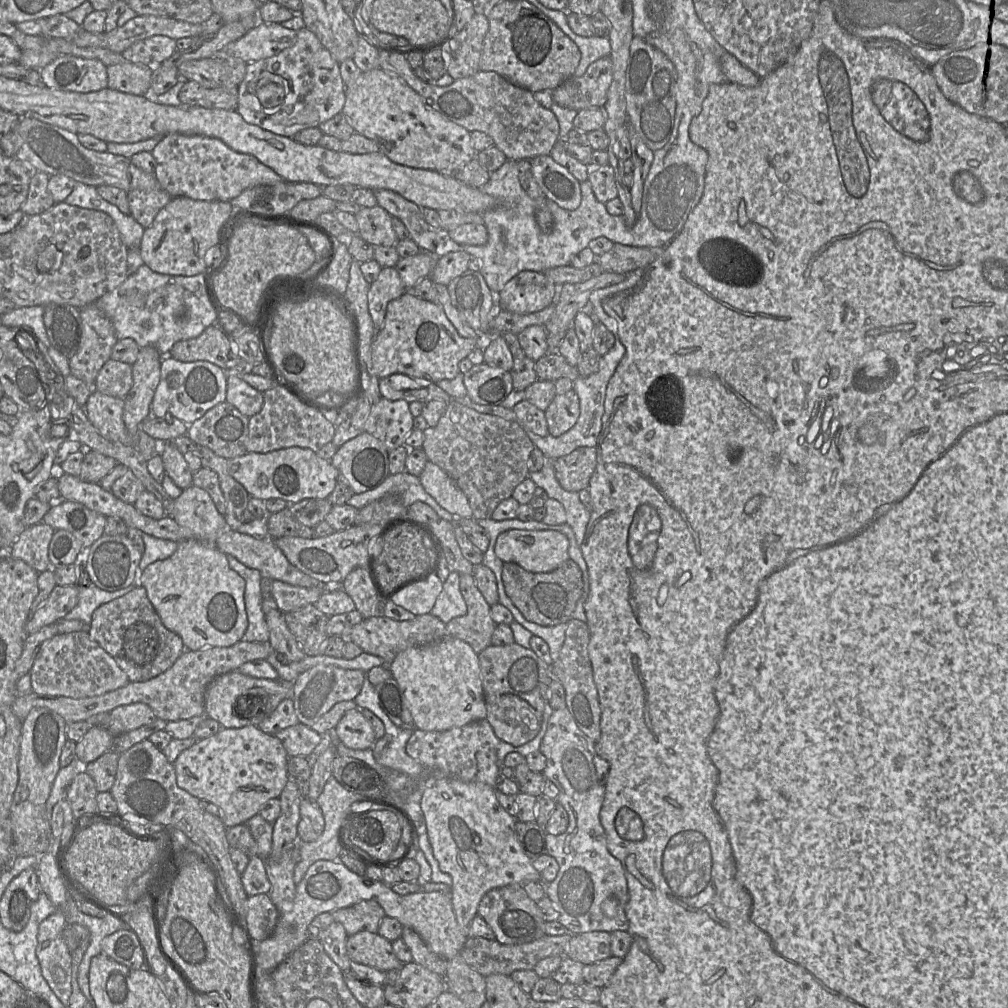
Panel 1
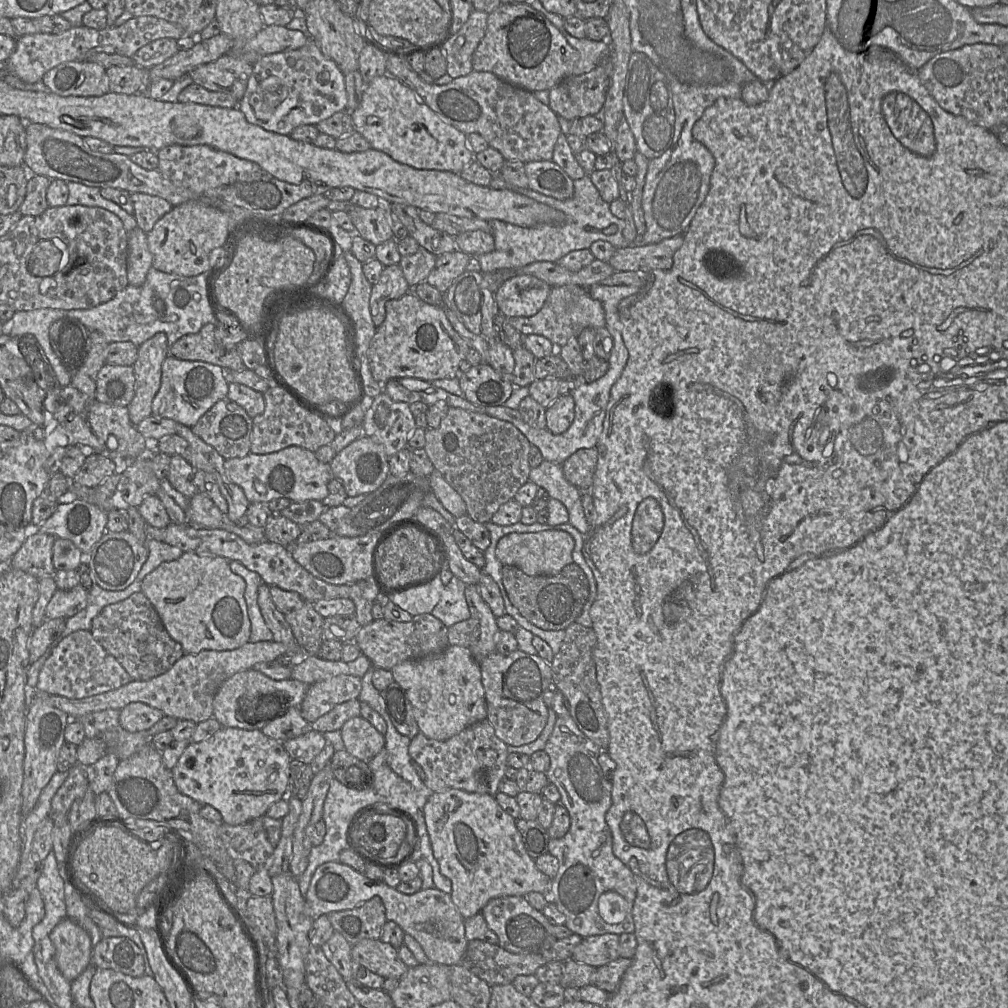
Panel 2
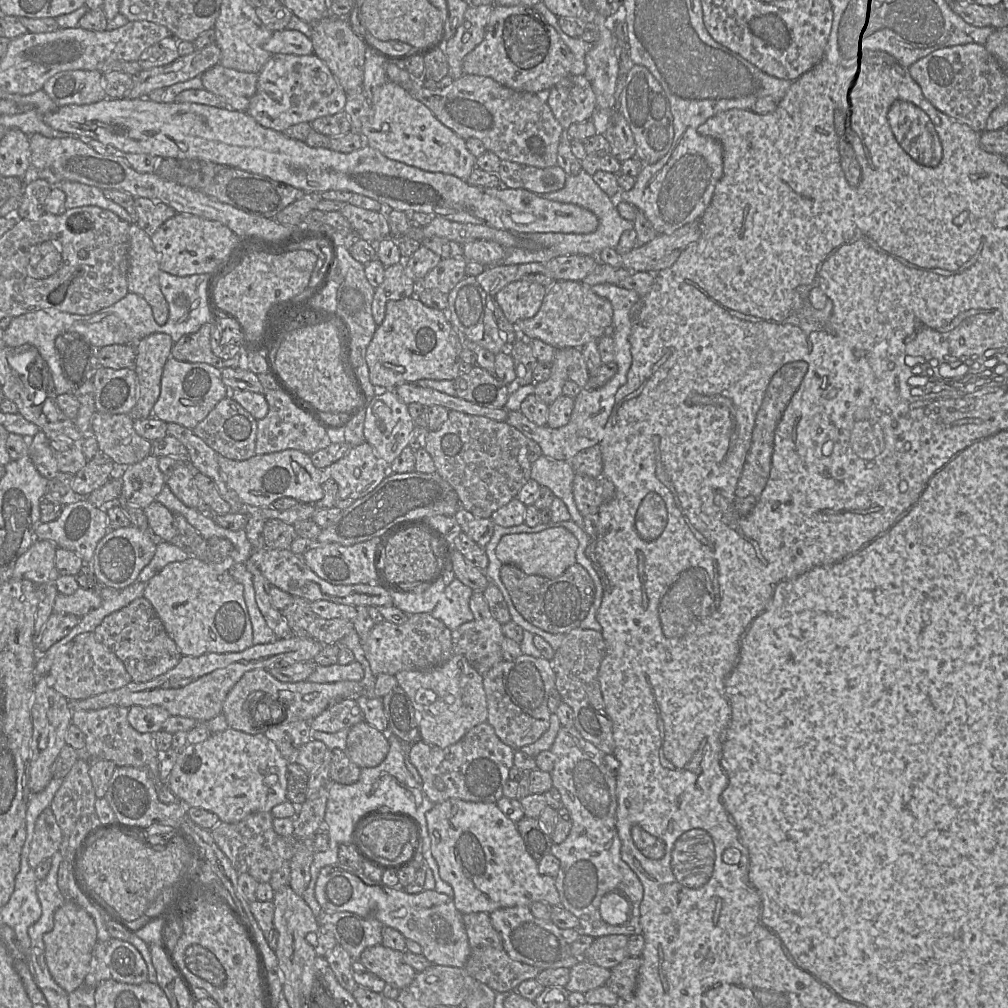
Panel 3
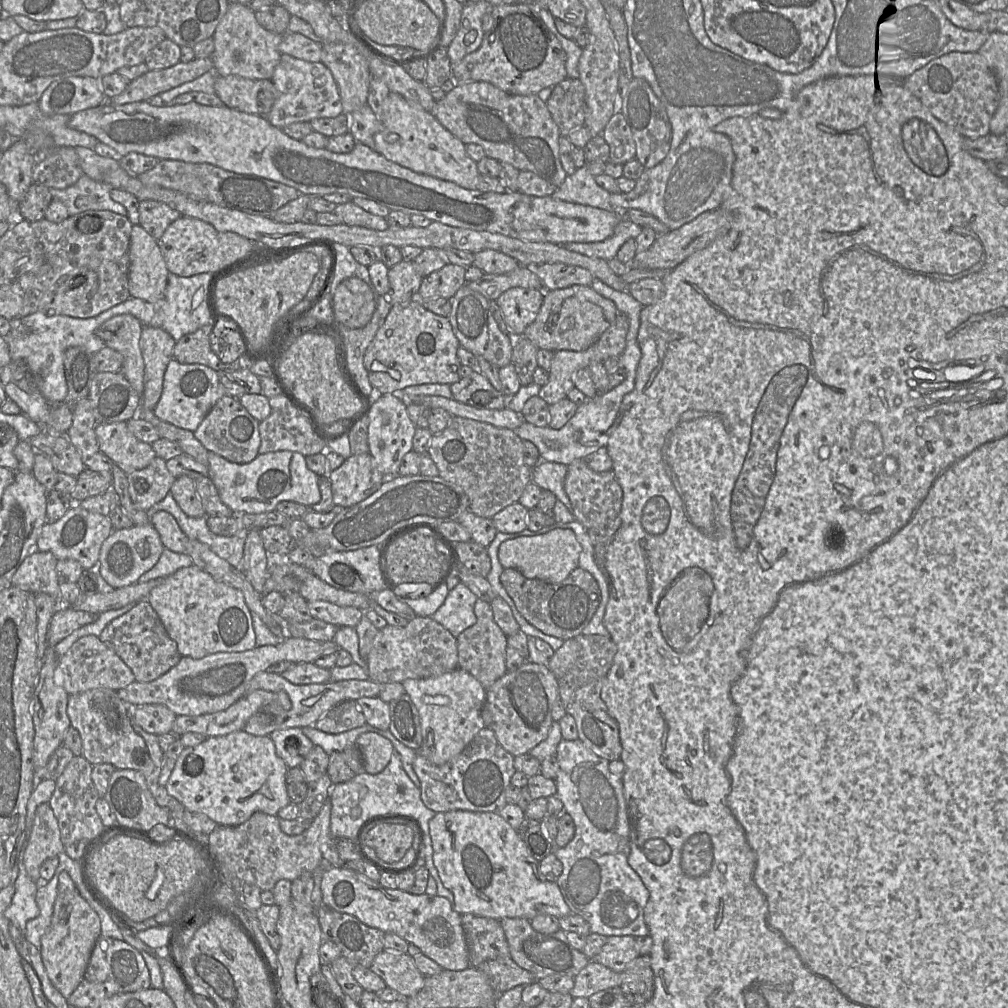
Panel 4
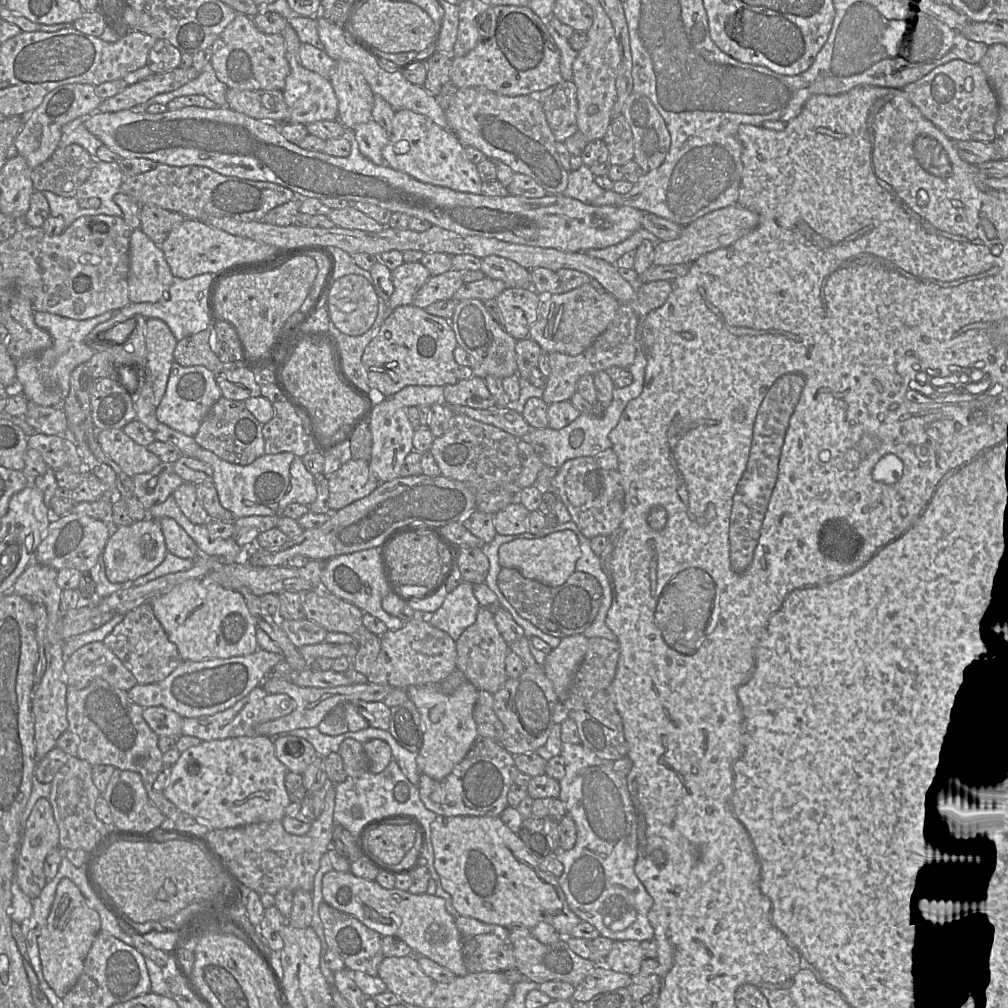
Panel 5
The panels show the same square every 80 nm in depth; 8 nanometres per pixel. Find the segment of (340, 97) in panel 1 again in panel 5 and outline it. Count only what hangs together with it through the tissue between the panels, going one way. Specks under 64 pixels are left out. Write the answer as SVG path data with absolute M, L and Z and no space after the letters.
M288 23L283 33L286 44L286 59L289 62L290 73L282 90L285 103L289 109L288 123L310 124L320 120L338 119L338 100L329 79L303 67L299 58L301 41Z

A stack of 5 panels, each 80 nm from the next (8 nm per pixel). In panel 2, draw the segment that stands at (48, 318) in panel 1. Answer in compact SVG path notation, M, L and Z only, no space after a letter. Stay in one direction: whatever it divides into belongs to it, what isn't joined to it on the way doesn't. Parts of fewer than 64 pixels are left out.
M70 317L56 320L49 328L51 346L70 378L86 360L89 332L81 322Z

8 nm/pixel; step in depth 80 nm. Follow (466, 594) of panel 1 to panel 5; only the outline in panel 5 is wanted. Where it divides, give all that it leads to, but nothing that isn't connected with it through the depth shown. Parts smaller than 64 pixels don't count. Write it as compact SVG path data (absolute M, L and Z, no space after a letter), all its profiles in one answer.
M481 607L475 623L466 628L456 641L457 669L459 669L478 690L496 693L508 679L505 667L509 646L500 634L494 614L487 608Z

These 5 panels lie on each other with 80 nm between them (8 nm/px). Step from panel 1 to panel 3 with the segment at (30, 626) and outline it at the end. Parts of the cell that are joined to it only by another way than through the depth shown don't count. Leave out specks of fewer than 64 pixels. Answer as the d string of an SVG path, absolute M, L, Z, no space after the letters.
M80 587L71 595L59 593L55 599L53 613L82 617L99 608L101 604L102 598L97 589L83 589Z

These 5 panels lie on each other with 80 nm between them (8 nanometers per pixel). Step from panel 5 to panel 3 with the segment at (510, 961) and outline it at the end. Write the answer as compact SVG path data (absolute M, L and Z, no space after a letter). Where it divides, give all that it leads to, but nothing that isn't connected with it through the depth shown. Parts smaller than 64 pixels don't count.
M474 912L463 915L470 947L502 947L502 939L493 927L490 913Z

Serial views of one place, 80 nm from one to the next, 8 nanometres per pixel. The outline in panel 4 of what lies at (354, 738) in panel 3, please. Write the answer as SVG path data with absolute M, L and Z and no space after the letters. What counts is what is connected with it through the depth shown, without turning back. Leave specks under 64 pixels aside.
M365 732L358 736L356 746L359 748L365 772L378 774L391 760L393 744L376 732Z

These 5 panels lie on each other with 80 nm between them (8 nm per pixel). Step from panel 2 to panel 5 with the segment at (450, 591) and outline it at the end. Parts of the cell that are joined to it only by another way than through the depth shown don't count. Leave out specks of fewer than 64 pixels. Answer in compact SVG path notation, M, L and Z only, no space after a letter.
M462 582L455 590L448 593L442 606L427 621L434 627L446 632L455 641L475 623L480 608L474 596L473 584Z

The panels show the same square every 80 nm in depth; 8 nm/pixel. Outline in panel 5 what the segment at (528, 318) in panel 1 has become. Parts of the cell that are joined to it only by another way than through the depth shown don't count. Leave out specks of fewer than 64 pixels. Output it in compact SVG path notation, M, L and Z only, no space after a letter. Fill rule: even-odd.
M590 283L568 292L543 295L538 307L537 319L530 327L529 337L539 344L543 352L578 355L590 347L596 338L605 331L615 317L620 304L612 294L599 292ZM412 304L395 308L384 320L377 335L362 355L366 382L370 389L392 397L406 386L454 385L458 380L459 364L454 358L457 346L451 322L428 314Z

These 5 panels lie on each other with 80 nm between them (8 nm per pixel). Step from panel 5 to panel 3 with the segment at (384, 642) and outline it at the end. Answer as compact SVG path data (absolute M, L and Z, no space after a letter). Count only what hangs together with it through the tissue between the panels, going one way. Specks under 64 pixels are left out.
M430 613L409 615L406 623L398 625L384 620L362 639L362 648L372 673L394 675L404 670L429 670L446 663L453 655L451 630Z

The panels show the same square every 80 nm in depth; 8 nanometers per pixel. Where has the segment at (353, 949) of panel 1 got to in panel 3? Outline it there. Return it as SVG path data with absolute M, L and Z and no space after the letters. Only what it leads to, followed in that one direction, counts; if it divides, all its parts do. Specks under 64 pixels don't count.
M383 944L366 948L359 961L372 973L388 984L404 989L414 980L416 971L406 963L403 952Z

